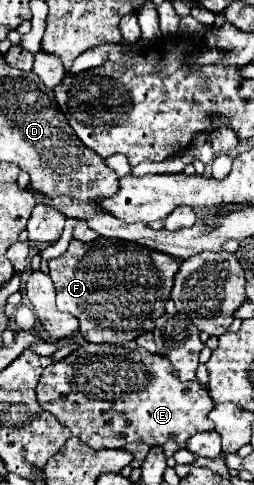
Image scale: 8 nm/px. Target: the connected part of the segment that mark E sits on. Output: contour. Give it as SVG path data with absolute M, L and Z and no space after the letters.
M86 343L62 361L54 361L48 365L48 369L44 369L36 387L36 395L44 409L56 415L60 423L72 431L72 435L79 437L92 449L120 449L134 441L164 445L172 439L176 443L184 443L196 433L214 429L212 421L208 419L208 413L214 409L214 401L206 387L198 381L180 381L178 373L172 369L172 363L166 357L148 353L144 349L128 351L114 345Z

